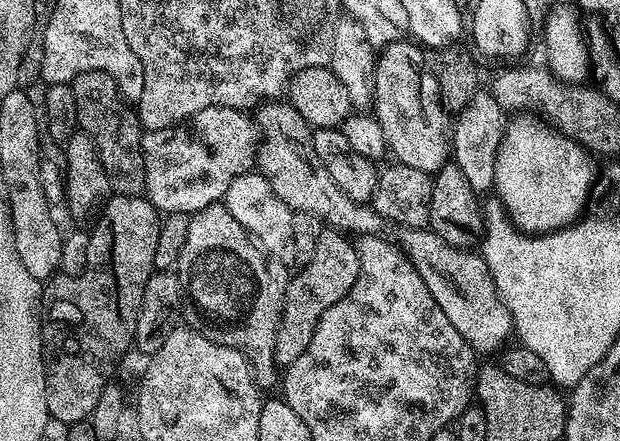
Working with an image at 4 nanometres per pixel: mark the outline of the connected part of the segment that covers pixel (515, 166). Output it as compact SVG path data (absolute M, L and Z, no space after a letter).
M510 123L504 129L494 178L505 211L521 231L530 234L553 232L576 221L584 213L581 211L593 180L590 153L548 125L538 123Z

